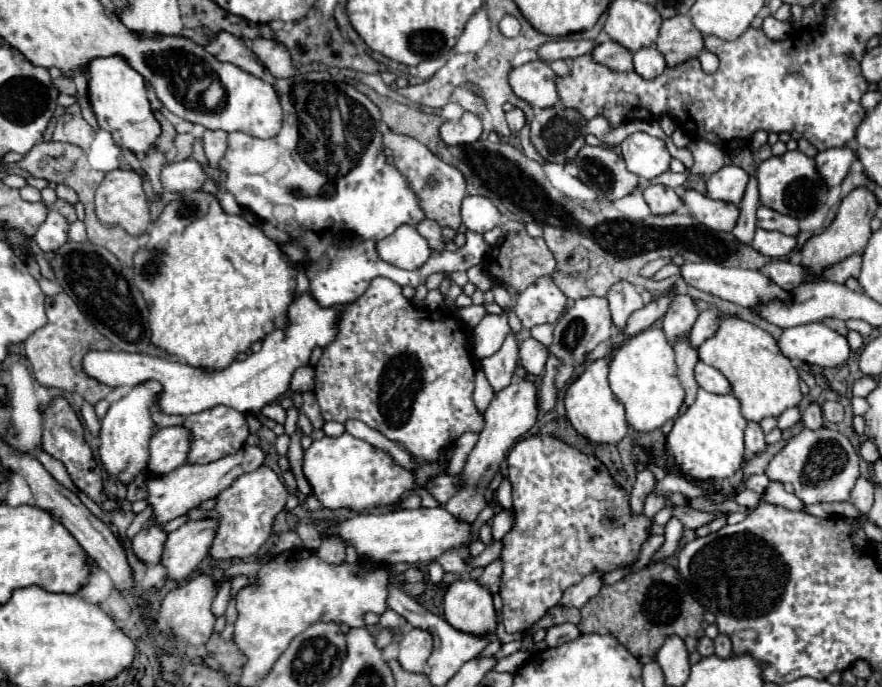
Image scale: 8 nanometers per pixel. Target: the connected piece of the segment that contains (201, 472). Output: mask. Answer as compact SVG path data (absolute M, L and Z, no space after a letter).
M245 445L243 449L237 451L237 455L227 455L219 461L213 461L209 465L181 465L175 471L167 475L157 475L147 481L147 503L153 509L153 521L157 525L163 525L175 517L185 515L187 511L199 507L203 501L217 497L223 489L227 489L239 475L255 471L257 467L263 465L263 451L259 447L249 447Z

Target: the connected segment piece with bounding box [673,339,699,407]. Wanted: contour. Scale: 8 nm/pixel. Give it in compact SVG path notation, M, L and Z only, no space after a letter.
M687 339L675 343L673 349L675 349L675 355L677 355L677 377L681 381L681 387L685 389L685 405L689 407L693 403L695 395L697 395L697 389L699 389L699 385L693 377L693 367L699 361L697 349L693 349Z

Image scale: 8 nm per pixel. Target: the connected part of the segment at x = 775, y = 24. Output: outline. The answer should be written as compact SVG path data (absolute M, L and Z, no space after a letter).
M765 15L761 29L763 29L763 33L765 33L769 39L781 41L781 39L785 39L785 37L789 35L791 25L789 25L789 23L783 23L783 21L777 21L773 15Z

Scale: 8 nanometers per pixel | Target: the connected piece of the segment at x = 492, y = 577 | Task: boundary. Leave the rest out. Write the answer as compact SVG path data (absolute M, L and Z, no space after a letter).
M497 559L483 569L483 575L477 579L477 583L481 583L485 589L489 589L495 595L499 589L499 579L501 579L501 561Z

